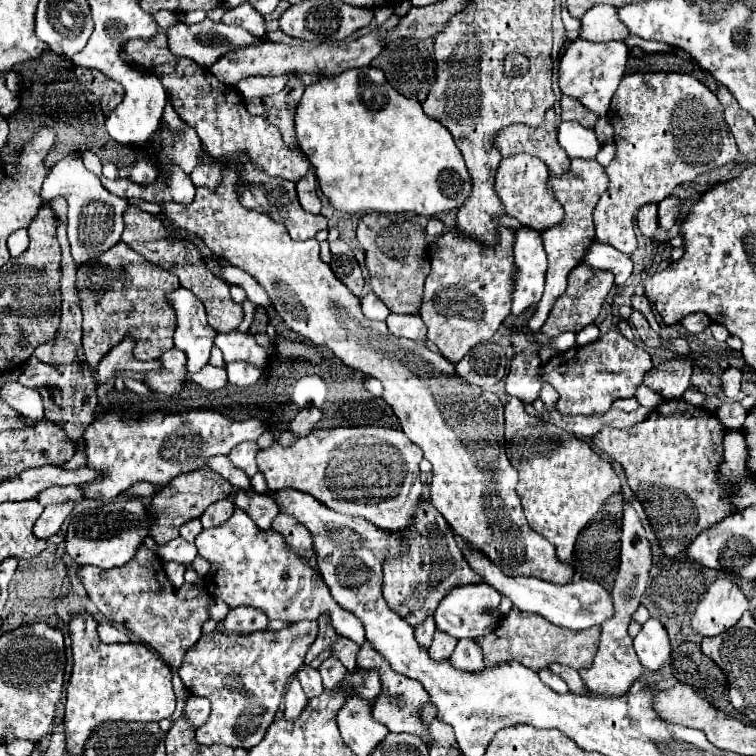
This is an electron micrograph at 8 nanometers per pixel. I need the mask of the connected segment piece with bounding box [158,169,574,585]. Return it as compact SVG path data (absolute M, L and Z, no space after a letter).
M224 169L222 181L216 185L216 189L196 187L196 195L190 205L182 205L176 201L162 201L158 205L162 207L164 217L170 221L170 227L174 231L198 235L214 255L224 257L230 265L240 267L242 271L252 275L266 289L268 297L274 301L274 309L284 319L288 329L304 335L316 345L330 347L334 355L348 367L354 367L382 381L382 397L400 419L402 431L406 433L406 437L410 437L410 441L422 447L424 457L432 463L434 479L430 501L444 515L458 537L462 537L476 549L482 549L496 565L502 567L506 575L538 577L556 585L572 583L574 567L570 563L558 561L556 547L548 539L538 535L524 517L520 497L514 489L518 483L518 473L510 465L504 451L504 405L494 393L462 381L462 377L456 375L454 365L444 355L430 351L426 345L422 345L422 341L394 337L388 331L386 323L366 321L360 311L360 299L352 295L352 291L340 279L336 279L330 265L318 257L320 245L316 239L298 243L286 233L284 225L278 225L258 211L242 207L238 197L236 171Z

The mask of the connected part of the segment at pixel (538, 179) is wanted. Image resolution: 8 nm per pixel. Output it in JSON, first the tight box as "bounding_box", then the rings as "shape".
{"bounding_box":[494,153,564,233],"shape":[[[528,153],[504,157],[498,165],[498,171],[496,171],[494,187],[496,187],[496,193],[502,201],[506,215],[518,219],[524,227],[530,227],[538,233],[560,225],[562,217],[564,217],[564,209],[558,203],[552,187],[548,185],[548,177],[550,177],[548,167],[538,157],[532,157]]]}

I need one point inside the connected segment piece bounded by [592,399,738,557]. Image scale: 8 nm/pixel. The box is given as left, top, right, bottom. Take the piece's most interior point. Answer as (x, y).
(672, 459)

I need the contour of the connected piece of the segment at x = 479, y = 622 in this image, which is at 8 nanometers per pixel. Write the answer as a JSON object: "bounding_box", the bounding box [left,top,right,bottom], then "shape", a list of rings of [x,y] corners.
{"bounding_box":[436,583,504,639],"shape":[[[474,583],[474,585],[454,585],[444,599],[440,601],[438,609],[436,609],[436,627],[456,639],[464,639],[464,637],[486,637],[488,633],[492,633],[498,623],[504,619],[502,613],[498,611],[502,595],[486,585],[486,583]]]}

